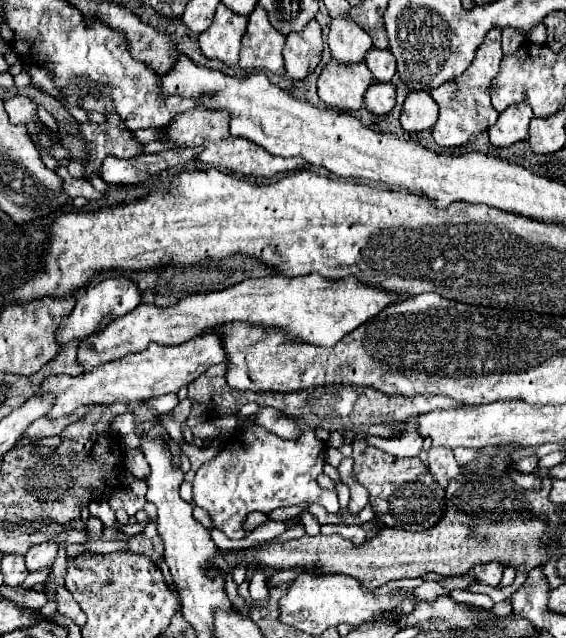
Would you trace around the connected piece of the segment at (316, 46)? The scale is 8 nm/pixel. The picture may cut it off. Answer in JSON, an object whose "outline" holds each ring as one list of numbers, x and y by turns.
{"outline":[[310,20,302,32,290,32,284,46,286,74,292,80,304,80,322,60,322,30,316,20]]}

